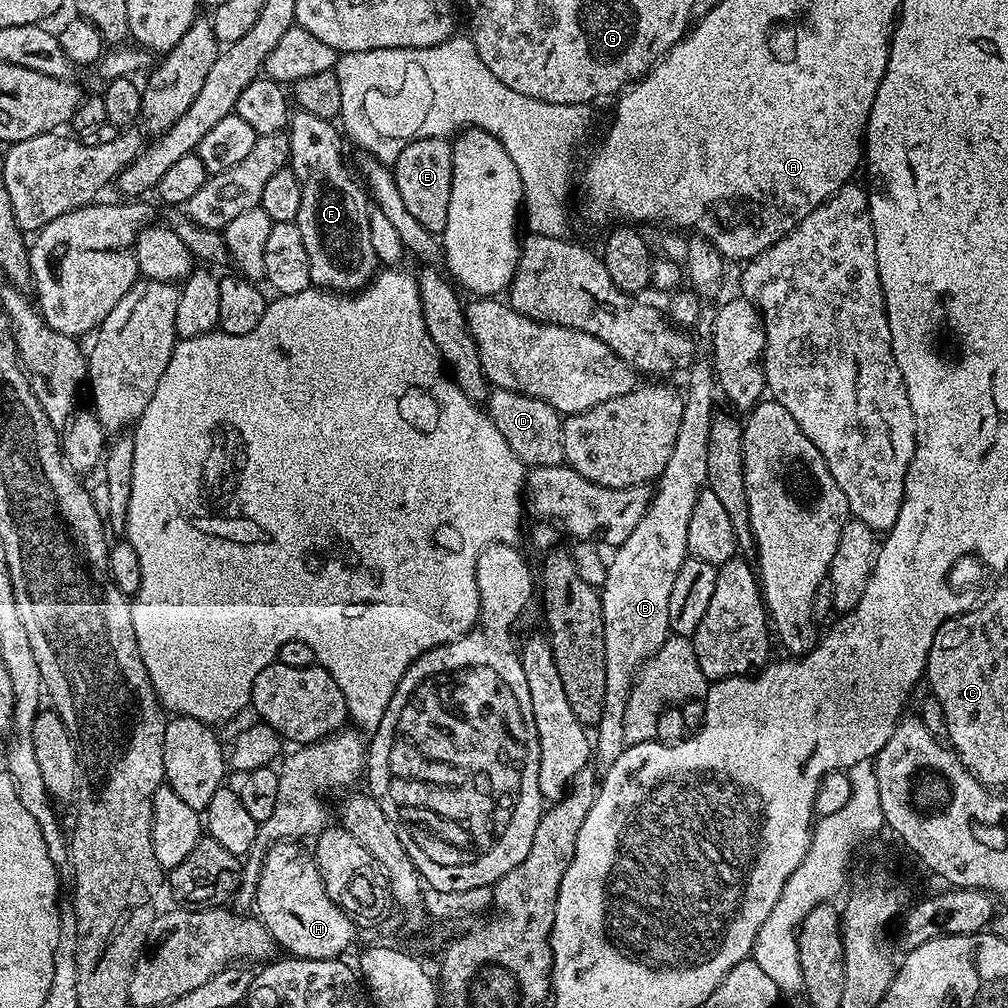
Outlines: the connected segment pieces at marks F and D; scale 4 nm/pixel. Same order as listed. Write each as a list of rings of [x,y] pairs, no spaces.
[[[296,110],[291,113],[286,135],[290,167],[294,175],[300,179],[302,186],[302,206],[298,208],[295,224],[301,231],[302,242],[309,259],[311,283],[321,290],[355,294],[372,283],[378,265],[376,265],[376,244],[372,241],[372,220],[368,217],[370,197],[354,172],[352,177],[352,172],[344,161],[344,144],[340,141],[341,129],[331,120],[318,118],[318,114]]]
[[[493,387],[488,393],[486,411],[489,418],[498,426],[498,434],[506,438],[510,450],[518,454],[520,461],[526,466],[558,466],[565,463],[564,443],[562,442],[562,416],[554,406],[540,401],[536,397],[510,389]]]

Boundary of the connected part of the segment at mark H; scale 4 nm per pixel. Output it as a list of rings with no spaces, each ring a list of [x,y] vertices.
[[[299,843],[274,844],[266,854],[256,887],[255,915],[275,938],[277,945],[293,957],[302,960],[343,957],[356,936],[357,925],[326,894],[313,853],[296,844]]]

